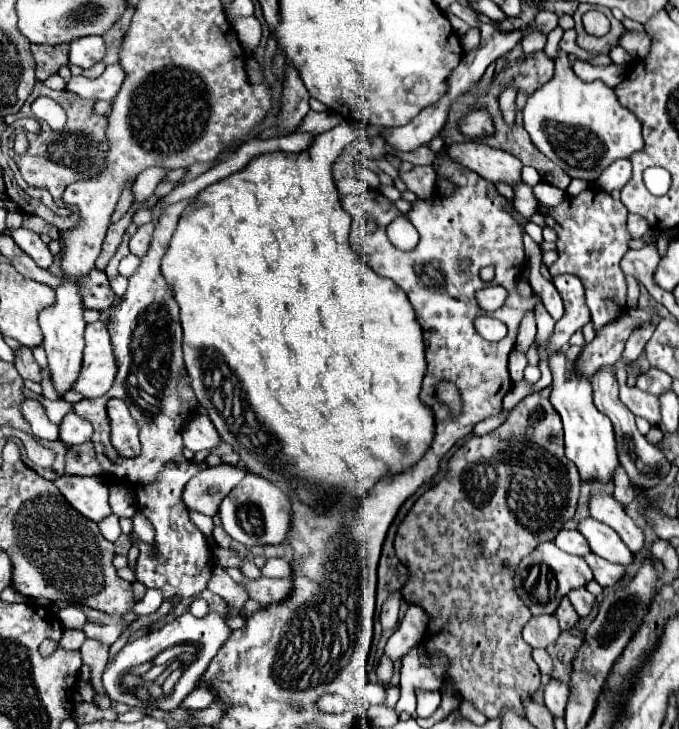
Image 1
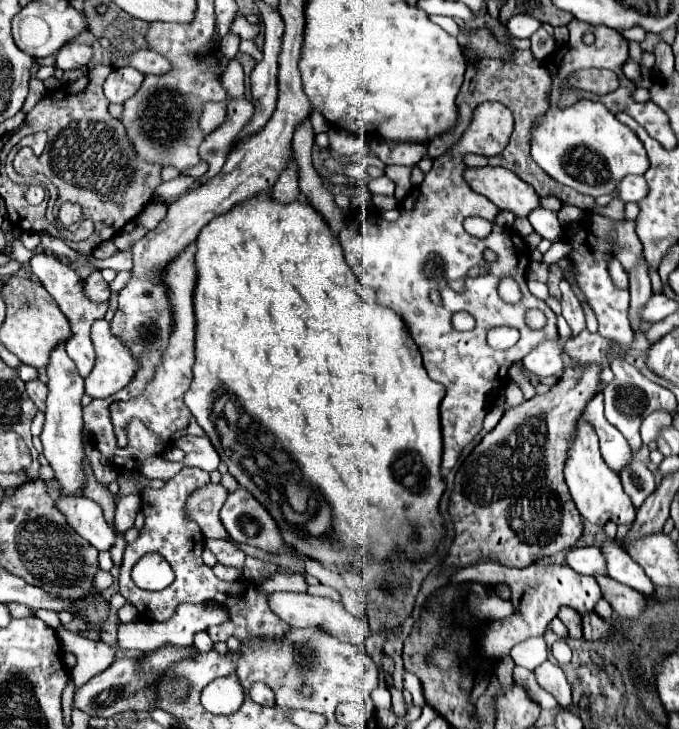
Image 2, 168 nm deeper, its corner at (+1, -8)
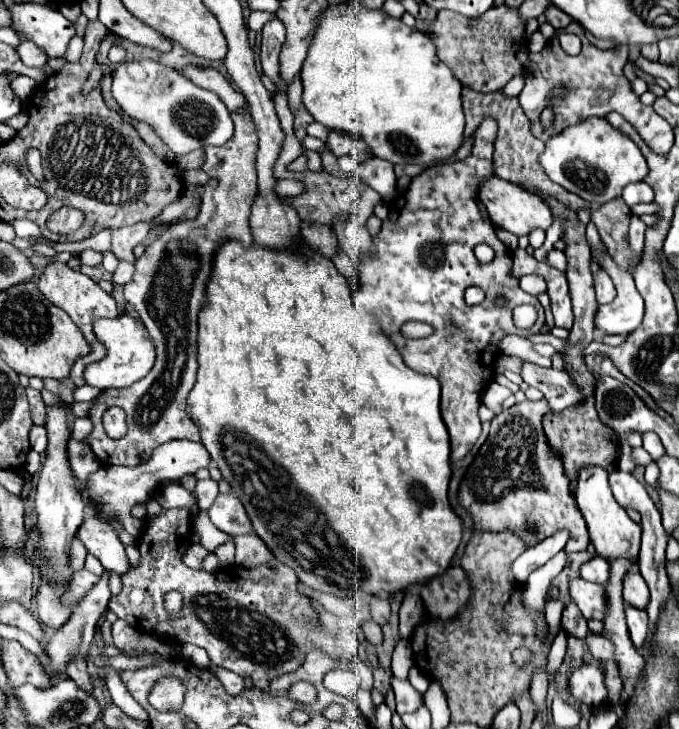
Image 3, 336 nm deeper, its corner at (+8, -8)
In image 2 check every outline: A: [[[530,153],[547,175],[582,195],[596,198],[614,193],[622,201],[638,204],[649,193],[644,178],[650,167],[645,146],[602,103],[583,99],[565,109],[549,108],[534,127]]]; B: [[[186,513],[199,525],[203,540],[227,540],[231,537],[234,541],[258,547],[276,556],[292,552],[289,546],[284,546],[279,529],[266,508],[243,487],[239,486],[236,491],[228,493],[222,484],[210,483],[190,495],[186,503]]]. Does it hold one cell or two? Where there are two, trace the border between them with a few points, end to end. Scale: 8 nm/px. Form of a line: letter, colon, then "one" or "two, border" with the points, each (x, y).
A: two, border (643, 176), (641, 174), (628, 174), (613, 189), (613, 192)
B: two, border (228, 493), (220, 509), (219, 518), (230, 536)

